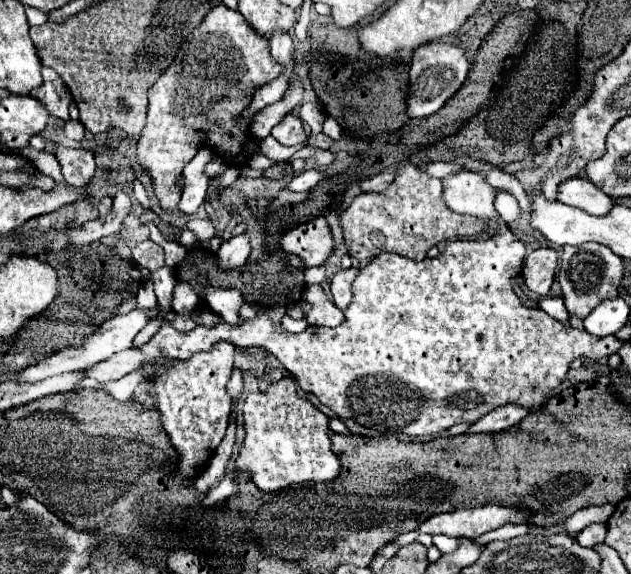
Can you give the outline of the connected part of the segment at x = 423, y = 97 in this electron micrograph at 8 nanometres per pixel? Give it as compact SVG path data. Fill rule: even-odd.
M432 42L424 44L414 52L412 64L410 64L410 90L408 90L408 116L410 118L424 118L434 112L438 112L444 102L454 96L460 86L464 84L470 70L470 62L464 56L464 50L454 44L444 42Z

